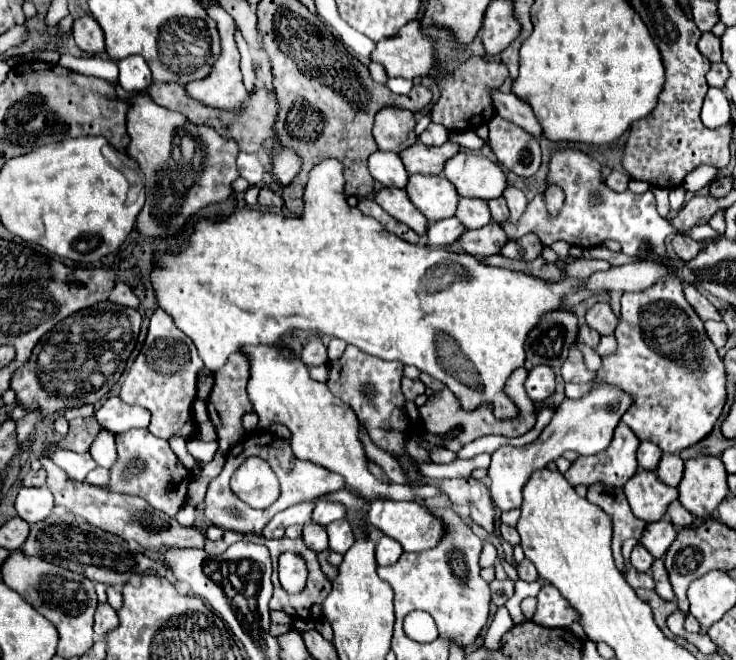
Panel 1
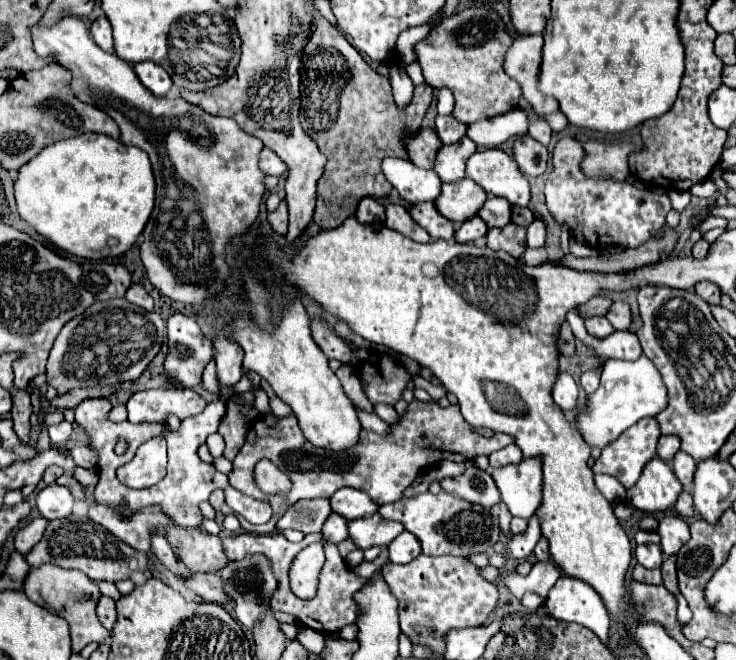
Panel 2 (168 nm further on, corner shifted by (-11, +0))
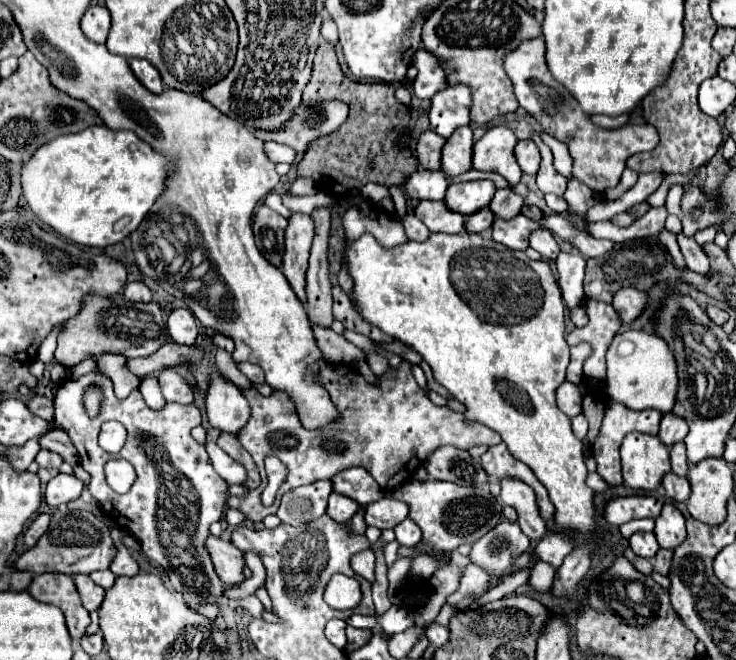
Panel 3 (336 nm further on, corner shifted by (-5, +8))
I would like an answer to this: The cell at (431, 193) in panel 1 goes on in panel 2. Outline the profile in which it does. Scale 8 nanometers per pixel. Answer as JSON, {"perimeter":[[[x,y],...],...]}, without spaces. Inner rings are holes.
{"perimeter":[[[460,179],[456,183],[442,183],[440,199],[434,201],[440,215],[454,223],[462,223],[464,219],[470,219],[478,213],[478,209],[484,205],[486,193],[476,185],[472,179]]]}

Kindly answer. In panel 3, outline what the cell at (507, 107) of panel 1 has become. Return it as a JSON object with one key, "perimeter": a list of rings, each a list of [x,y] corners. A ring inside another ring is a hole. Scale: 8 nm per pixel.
{"perimeter":[[[540,133],[541,139],[548,145],[553,153],[553,164],[560,175],[564,175],[568,181],[572,179],[573,160],[566,145],[547,133]]]}

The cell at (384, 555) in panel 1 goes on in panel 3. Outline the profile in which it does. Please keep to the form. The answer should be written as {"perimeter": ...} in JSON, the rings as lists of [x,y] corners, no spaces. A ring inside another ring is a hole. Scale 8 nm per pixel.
{"perimeter":[[[406,517],[400,525],[396,525],[396,539],[398,539],[398,543],[400,545],[404,545],[404,547],[412,547],[414,543],[418,543],[420,539],[422,539],[422,531],[420,531],[420,527],[410,519],[410,517]]]}

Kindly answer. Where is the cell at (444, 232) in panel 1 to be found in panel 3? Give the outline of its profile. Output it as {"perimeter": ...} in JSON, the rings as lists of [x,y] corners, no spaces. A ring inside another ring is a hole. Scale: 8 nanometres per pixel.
{"perimeter":[[[484,207],[484,209],[476,211],[474,215],[466,217],[466,231],[468,231],[468,233],[482,233],[482,231],[486,231],[492,223],[494,223],[494,213],[492,213],[488,207]]]}

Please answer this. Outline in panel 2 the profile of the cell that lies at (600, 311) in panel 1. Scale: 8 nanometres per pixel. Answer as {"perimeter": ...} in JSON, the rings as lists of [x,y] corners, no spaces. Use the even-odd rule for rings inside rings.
{"perimeter":[[[614,301],[606,313],[606,319],[612,323],[612,327],[616,331],[626,331],[630,327],[630,321],[632,321],[630,307],[624,301]]]}

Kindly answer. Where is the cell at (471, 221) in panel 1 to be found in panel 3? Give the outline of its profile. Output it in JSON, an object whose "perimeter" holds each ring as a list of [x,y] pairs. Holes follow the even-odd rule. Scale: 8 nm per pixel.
{"perimeter":[[[498,189],[490,203],[490,209],[500,219],[512,219],[522,211],[522,205],[524,205],[524,199],[520,195],[516,195],[510,189]]]}

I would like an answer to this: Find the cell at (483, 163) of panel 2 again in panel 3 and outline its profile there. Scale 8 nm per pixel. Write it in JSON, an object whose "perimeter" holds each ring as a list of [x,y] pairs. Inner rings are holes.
{"perimeter":[[[496,125],[488,129],[482,139],[474,145],[474,169],[496,171],[510,181],[510,185],[520,183],[522,169],[516,163],[514,147],[518,139],[506,125]]]}

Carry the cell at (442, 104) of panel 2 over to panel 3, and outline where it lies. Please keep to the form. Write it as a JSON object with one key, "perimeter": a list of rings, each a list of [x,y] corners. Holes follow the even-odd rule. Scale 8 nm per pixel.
{"perimeter":[[[418,49],[414,55],[414,65],[418,67],[418,77],[414,81],[414,93],[420,99],[430,99],[438,89],[446,89],[448,87],[448,75],[446,69],[442,65],[442,61],[426,51],[426,49]]]}

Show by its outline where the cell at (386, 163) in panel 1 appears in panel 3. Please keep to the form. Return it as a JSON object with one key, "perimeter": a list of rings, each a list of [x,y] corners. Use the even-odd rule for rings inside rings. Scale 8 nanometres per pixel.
{"perimeter":[[[418,169],[408,177],[408,183],[404,185],[404,191],[412,199],[432,199],[442,201],[446,197],[448,181],[442,171],[426,171]]]}

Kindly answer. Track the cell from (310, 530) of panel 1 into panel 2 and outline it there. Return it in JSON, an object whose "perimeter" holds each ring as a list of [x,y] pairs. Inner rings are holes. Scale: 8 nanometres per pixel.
{"perimeter":[[[332,513],[326,519],[324,527],[322,527],[322,537],[324,537],[324,543],[334,543],[334,545],[338,545],[340,541],[344,541],[348,537],[346,519],[340,517],[340,515],[336,515],[336,513]]]}

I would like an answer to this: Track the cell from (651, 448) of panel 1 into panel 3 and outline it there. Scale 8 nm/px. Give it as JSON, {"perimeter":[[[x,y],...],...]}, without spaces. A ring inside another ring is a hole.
{"perimeter":[[[666,413],[666,415],[662,417],[658,437],[660,437],[660,441],[662,441],[664,445],[672,447],[674,443],[684,441],[686,435],[688,435],[688,423],[686,423],[682,417],[678,417],[678,415],[674,415],[674,413]]]}

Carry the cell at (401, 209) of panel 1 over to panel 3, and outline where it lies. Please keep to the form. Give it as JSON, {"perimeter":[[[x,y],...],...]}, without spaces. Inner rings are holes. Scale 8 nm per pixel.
{"perimeter":[[[420,201],[416,217],[430,229],[430,233],[460,233],[464,231],[464,217],[450,211],[442,201]]]}

